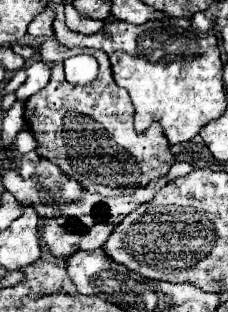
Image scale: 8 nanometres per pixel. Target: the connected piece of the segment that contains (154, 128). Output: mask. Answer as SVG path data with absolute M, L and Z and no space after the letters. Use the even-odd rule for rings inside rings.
M50 36L38 50L40 60L48 62L52 68L50 82L26 100L24 118L30 126L38 148L36 154L58 164L70 178L78 180L90 192L100 192L102 188L126 188L126 186L146 186L150 180L168 174L174 154L170 152L168 140L162 136L159 122L153 122L144 134L138 134L132 126L134 104L124 88L120 88L110 70L108 56L94 48L66 48L60 46L54 36ZM76 54L92 54L100 62L100 74L92 84L72 86L64 78L62 62Z

